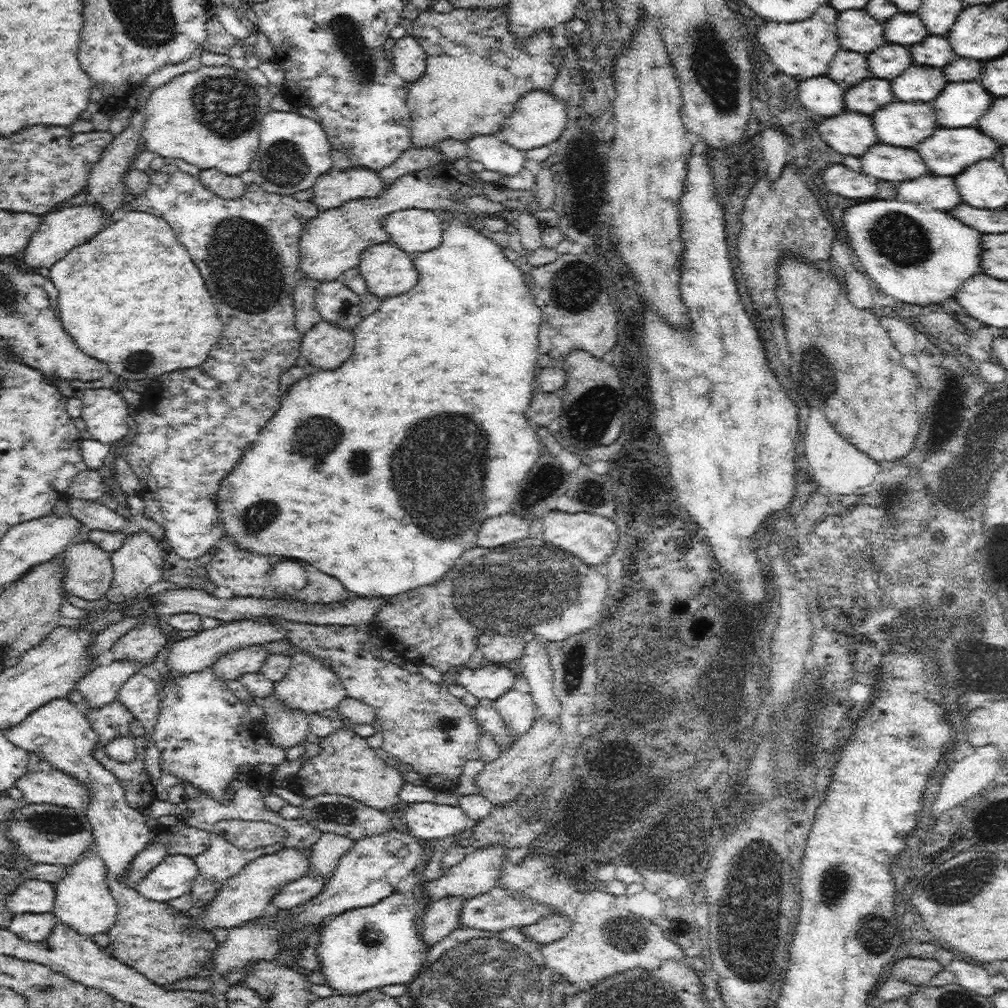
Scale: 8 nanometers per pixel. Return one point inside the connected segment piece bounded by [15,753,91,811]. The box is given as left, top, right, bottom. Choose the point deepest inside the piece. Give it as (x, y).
(42, 783)

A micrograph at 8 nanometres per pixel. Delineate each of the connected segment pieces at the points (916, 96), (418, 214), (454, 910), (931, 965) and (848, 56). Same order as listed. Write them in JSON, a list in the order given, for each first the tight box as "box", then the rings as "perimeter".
[{"box":[892,66,946,102],"perimeter":[[[910,66],[902,76],[892,80],[892,92],[898,100],[912,102],[912,100],[934,100],[944,88],[946,78],[940,68],[932,66]]]},{"box":[384,208,448,255],"perimeter":[[[409,208],[388,214],[384,229],[396,246],[411,255],[430,251],[442,242],[448,217],[438,212]]]},{"box":[421,895,466,944],"perimeter":[[[450,895],[430,901],[425,909],[421,938],[426,944],[436,944],[452,930],[461,927],[460,912],[466,902],[460,895]]]},{"box":[892,956,944,985],"perimeter":[[[908,956],[894,961],[892,968],[896,978],[912,985],[928,985],[930,978],[943,970],[944,966],[936,959]]]},{"box":[828,50,872,86],"perimeter":[[[839,50],[836,53],[836,58],[832,60],[828,74],[832,80],[846,82],[850,86],[872,78],[872,74],[868,72],[866,56],[860,52],[846,52],[846,50]]]}]

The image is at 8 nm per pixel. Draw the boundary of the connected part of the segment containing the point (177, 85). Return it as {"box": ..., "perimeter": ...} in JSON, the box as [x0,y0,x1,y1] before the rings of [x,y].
{"box":[141,64,274,175],"perimeter":[[[230,64],[200,65],[195,71],[173,77],[149,94],[141,137],[145,138],[145,146],[149,151],[163,158],[174,158],[176,161],[181,159],[201,170],[216,168],[224,174],[240,175],[249,170],[252,160],[257,156],[258,128],[263,116],[271,110],[270,104],[274,96],[268,91],[268,87],[257,84],[246,70],[236,69]]]}

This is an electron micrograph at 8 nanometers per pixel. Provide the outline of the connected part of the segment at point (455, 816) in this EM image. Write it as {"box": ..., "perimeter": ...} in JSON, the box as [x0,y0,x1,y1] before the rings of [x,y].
{"box":[398,802,474,840],"perimeter":[[[436,802],[410,803],[398,817],[416,838],[448,840],[449,837],[467,830],[474,825],[466,812],[458,806],[438,804]]]}

